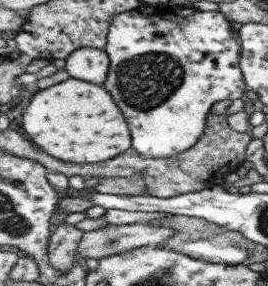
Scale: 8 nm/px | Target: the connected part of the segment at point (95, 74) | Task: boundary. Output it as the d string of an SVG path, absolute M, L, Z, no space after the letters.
M79 48L66 58L65 69L73 77L103 85L110 71L111 59L106 49Z

